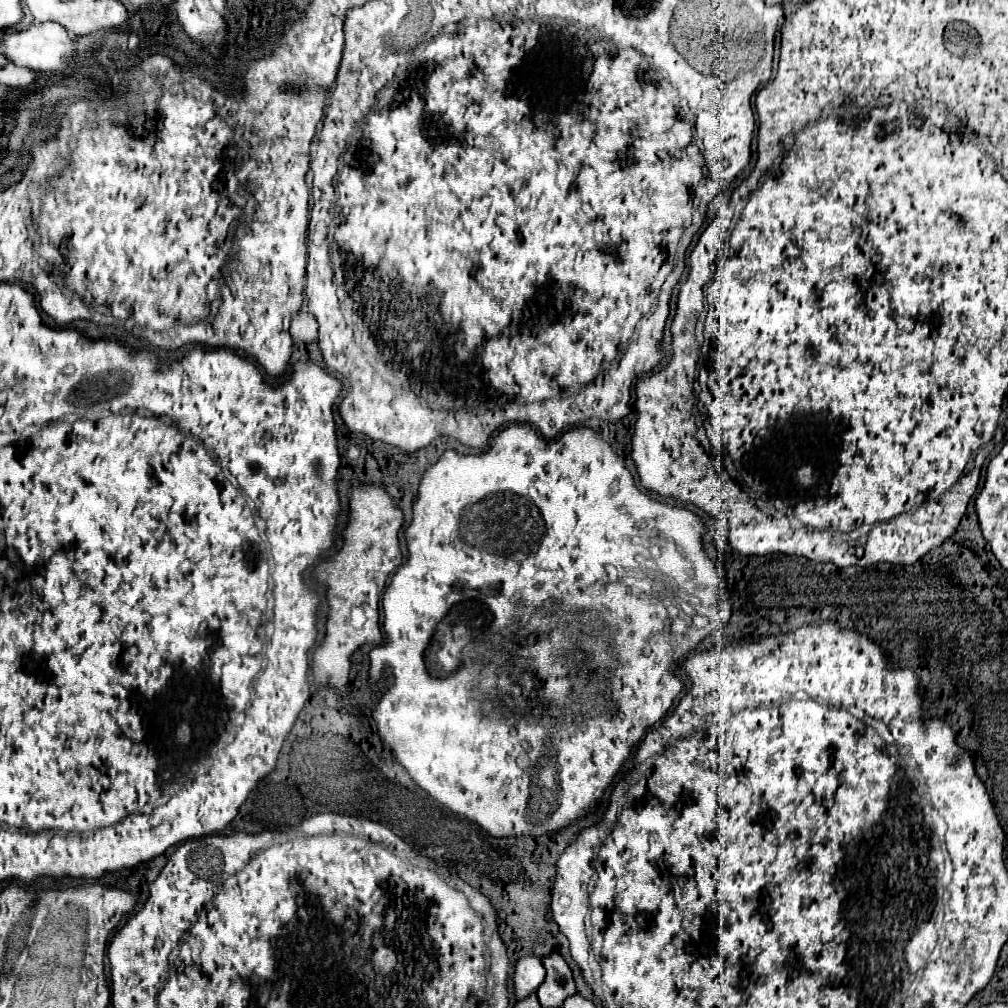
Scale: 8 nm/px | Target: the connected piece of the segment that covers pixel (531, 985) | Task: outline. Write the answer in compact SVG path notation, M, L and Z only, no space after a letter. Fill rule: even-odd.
M526 956L526 958L518 960L516 972L514 972L516 998L524 1000L526 996L534 994L538 990L538 986L544 982L544 978L546 978L546 968L540 958Z

